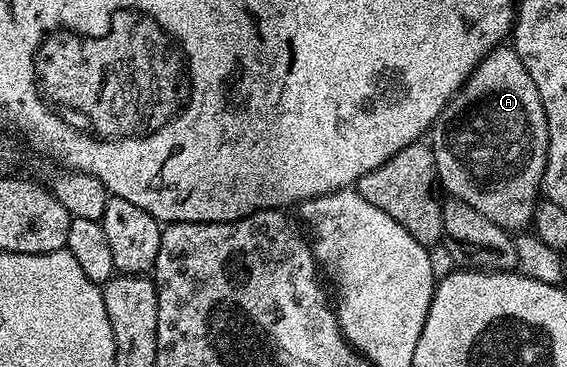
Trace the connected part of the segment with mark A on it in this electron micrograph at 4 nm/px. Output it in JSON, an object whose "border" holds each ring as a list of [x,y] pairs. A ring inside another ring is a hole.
{"border":[[[508,45],[495,47],[442,109],[430,128],[431,135],[436,177],[451,198],[466,201],[470,209],[478,209],[482,217],[490,217],[494,225],[509,233],[519,232],[531,224],[548,160],[548,122],[542,97],[538,97],[538,89],[534,81],[530,81],[530,73],[526,73],[526,65],[522,65],[516,50]]]}

